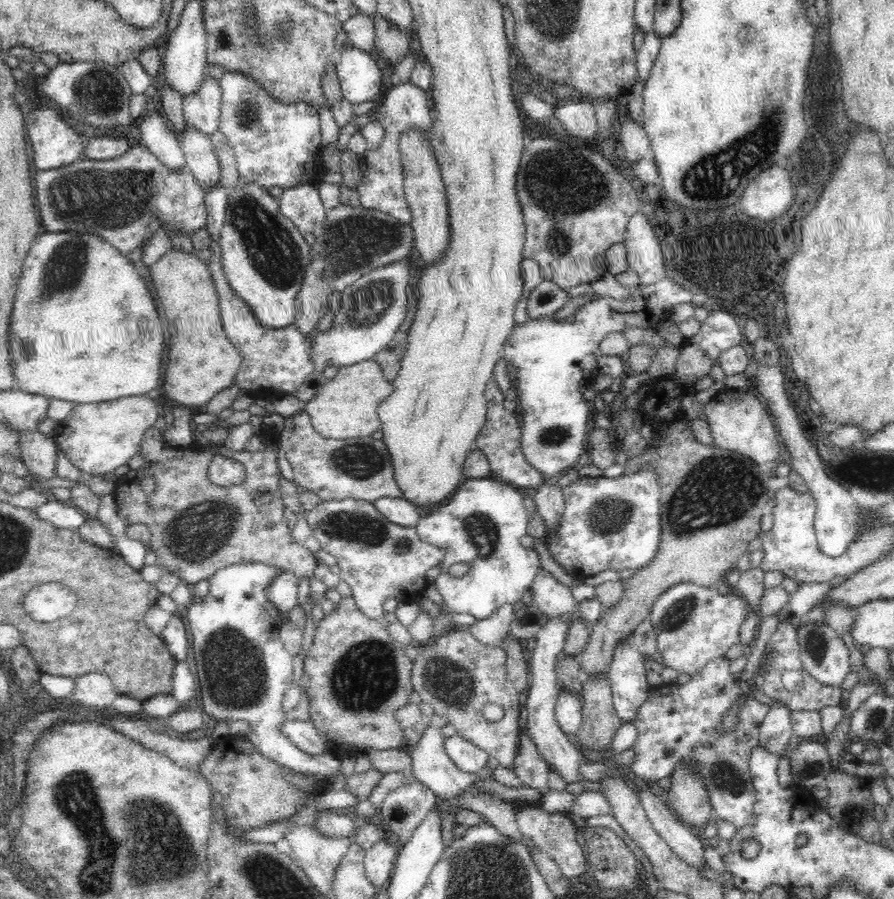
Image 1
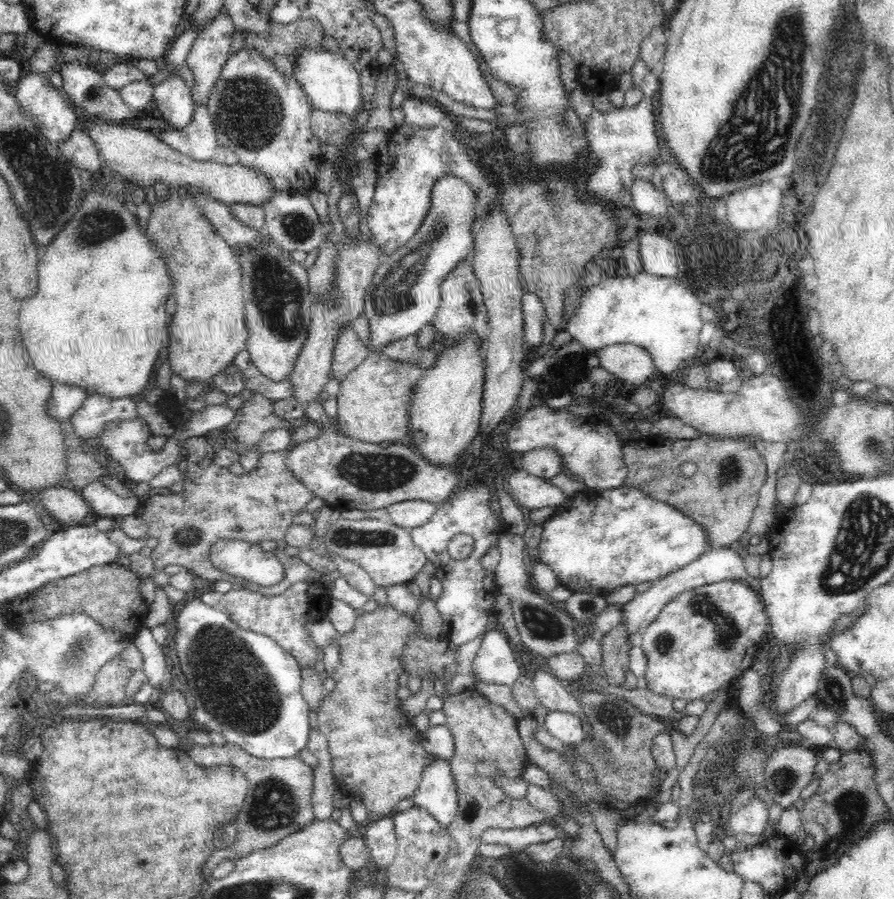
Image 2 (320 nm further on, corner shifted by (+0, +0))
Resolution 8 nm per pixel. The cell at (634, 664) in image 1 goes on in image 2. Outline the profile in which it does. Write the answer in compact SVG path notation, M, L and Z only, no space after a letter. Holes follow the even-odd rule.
M736 547L707 549L694 562L688 564L680 570L676 570L664 576L664 578L656 579L652 582L650 588L642 593L635 594L634 598L622 606L624 621L626 621L626 633L628 637L635 642L643 628L646 628L661 611L661 608L670 600L684 590L698 588L704 584L714 584L724 580L740 581L754 588L759 593L760 583L758 578L750 576L744 565L744 557L737 551Z

